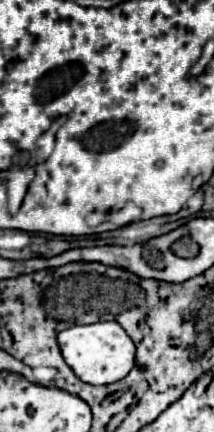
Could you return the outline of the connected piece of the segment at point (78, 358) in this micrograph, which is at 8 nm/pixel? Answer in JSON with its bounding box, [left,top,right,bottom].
[58,320,136,384]

